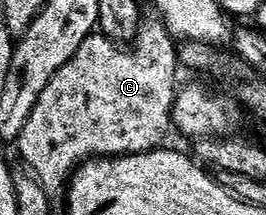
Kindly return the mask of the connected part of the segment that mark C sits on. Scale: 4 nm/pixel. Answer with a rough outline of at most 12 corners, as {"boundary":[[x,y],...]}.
{"boundary":[[164,21],[85,38],[18,159],[46,189],[89,160],[154,152],[181,65]]}

